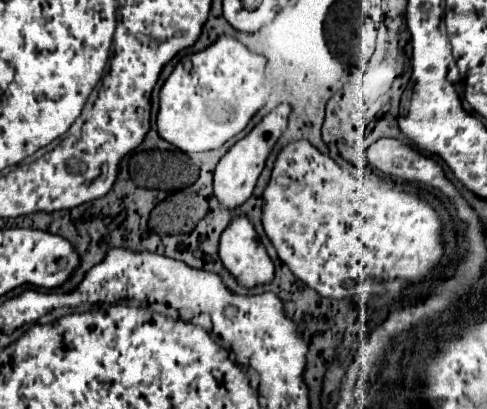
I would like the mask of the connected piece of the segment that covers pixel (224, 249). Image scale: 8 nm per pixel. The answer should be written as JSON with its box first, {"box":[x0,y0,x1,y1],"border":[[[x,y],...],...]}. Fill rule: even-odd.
{"box":[220,216,274,284],"border":[[[236,216],[220,238],[220,258],[224,266],[244,284],[266,284],[274,276],[274,264],[248,216]]]}

